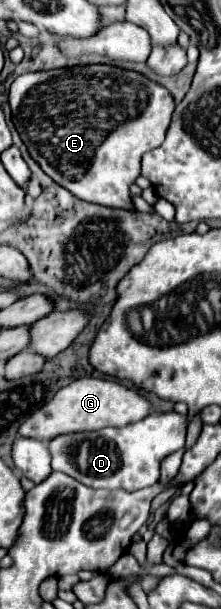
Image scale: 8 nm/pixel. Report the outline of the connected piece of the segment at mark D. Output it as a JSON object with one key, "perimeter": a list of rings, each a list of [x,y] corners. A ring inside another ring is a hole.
{"perimeter":[[[154,412],[140,422],[124,428],[100,428],[94,432],[76,432],[56,436],[48,442],[52,468],[72,476],[90,488],[140,490],[160,478],[160,460],[170,452],[184,448],[186,416],[176,412]]]}

